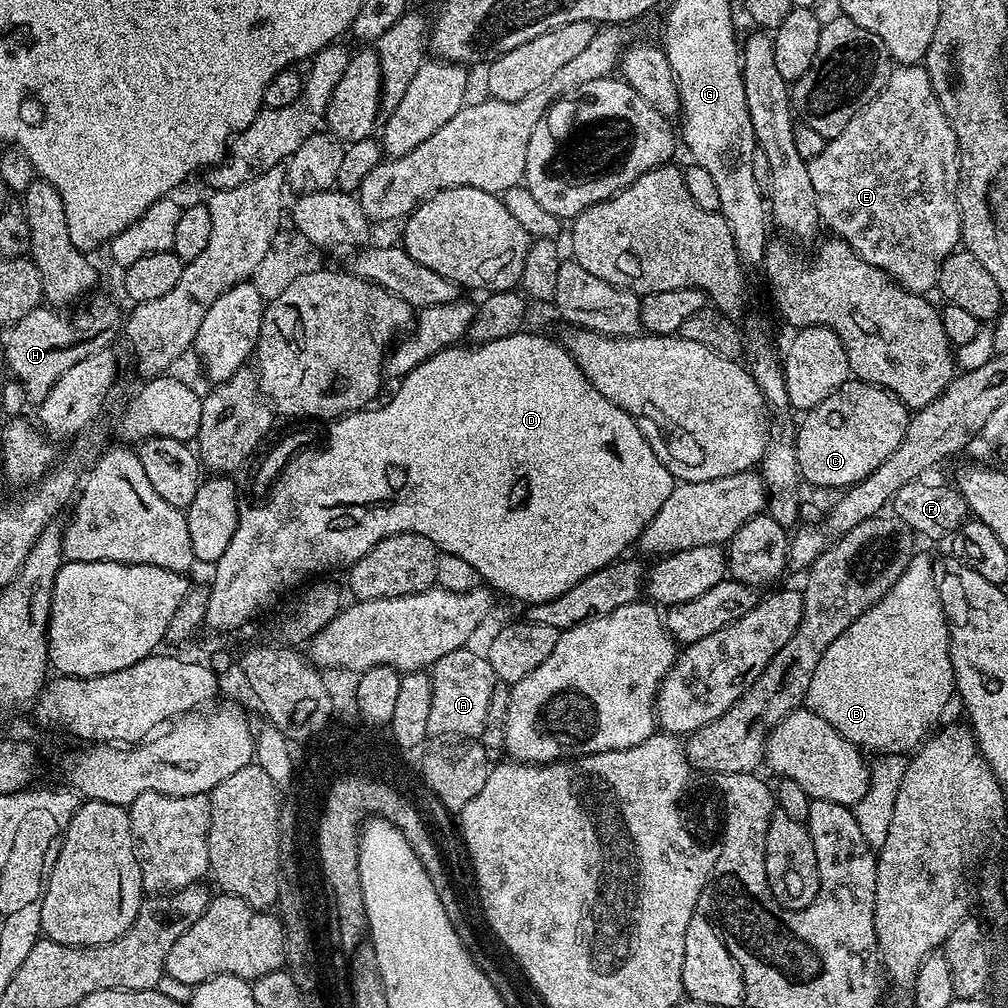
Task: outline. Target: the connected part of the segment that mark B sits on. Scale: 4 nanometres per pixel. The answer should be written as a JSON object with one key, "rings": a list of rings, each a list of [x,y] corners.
{"rings":[[[916,554],[892,589],[826,646],[826,654],[822,654],[810,678],[806,704],[811,711],[826,718],[842,738],[861,750],[875,754],[912,754],[924,743],[929,735],[928,727],[943,714],[952,696],[954,700],[955,686],[948,622],[940,605],[938,572],[932,569],[930,557]]]}

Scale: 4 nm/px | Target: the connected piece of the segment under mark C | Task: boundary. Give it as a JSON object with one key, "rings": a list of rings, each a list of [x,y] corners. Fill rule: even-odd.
{"rings":[[[849,379],[838,391],[830,394],[830,398],[826,398],[805,415],[808,417],[801,422],[800,429],[794,435],[799,473],[812,484],[841,488],[840,490],[851,488],[860,480],[865,480],[875,468],[886,462],[886,458],[890,458],[890,454],[894,454],[894,450],[898,450],[906,434],[909,415],[909,408],[893,392],[887,392],[877,384]]]}

